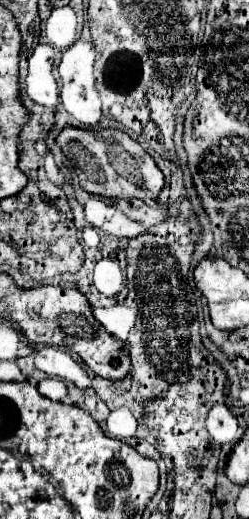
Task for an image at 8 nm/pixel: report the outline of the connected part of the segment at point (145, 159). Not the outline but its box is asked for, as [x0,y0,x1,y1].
[57,126,165,200]

